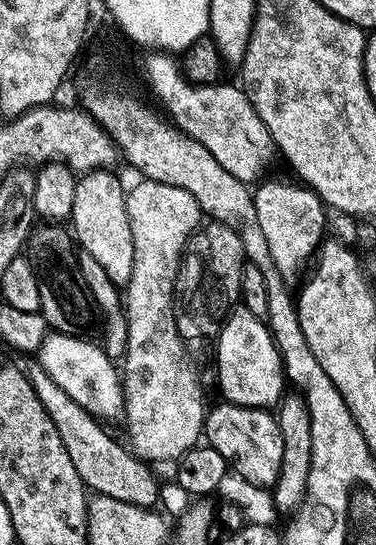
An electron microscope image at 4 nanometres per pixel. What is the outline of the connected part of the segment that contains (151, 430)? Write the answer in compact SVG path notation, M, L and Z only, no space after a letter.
M138 181L134 188L131 186L126 196L126 204L136 245L136 269L132 273L132 281L128 288L130 340L127 342L124 358L124 364L126 364L126 369L124 367L126 393L124 423L130 426L129 446L143 460L154 465L170 462L173 464L183 459L189 451L193 451L203 442L208 414L208 406L206 407L205 401L202 400L202 387L198 373L186 349L187 342L179 333L176 310L180 264L192 236L203 222L204 209L187 190L149 181Z

